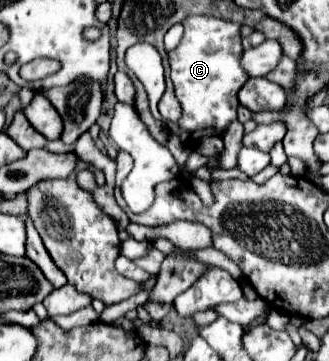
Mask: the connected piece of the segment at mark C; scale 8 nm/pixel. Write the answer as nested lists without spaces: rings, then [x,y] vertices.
[[[189,16],[183,20],[183,26],[185,34],[181,44],[167,54],[175,96],[183,110],[177,126],[189,132],[211,130],[213,136],[221,136],[227,126],[237,120],[237,92],[249,78],[239,64],[243,52],[239,34],[241,26],[211,16]]]

